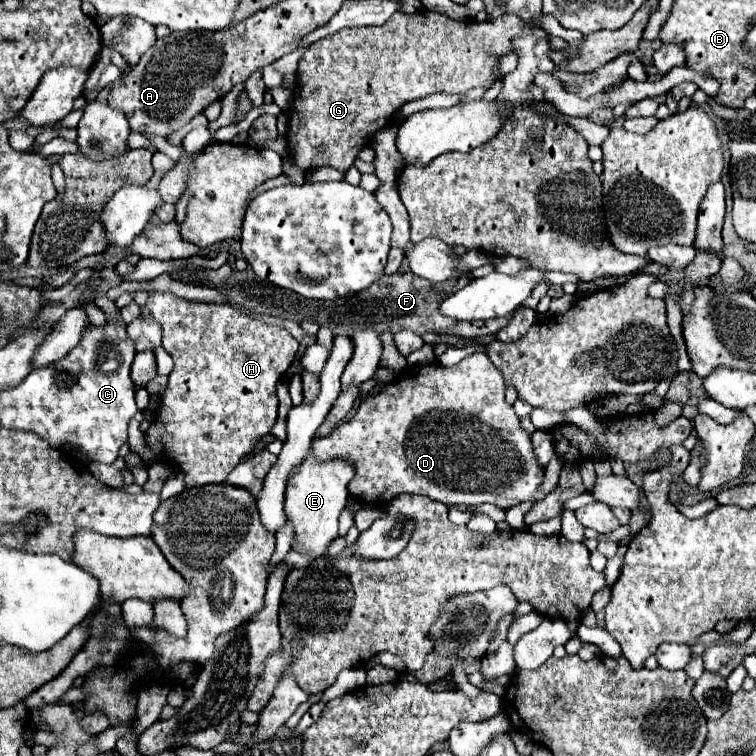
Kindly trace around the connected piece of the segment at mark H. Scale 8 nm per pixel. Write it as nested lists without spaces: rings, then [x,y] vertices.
[[[150,292],[146,308],[154,320],[162,324],[162,346],[174,358],[170,382],[160,394],[162,404],[156,420],[146,432],[146,440],[156,452],[158,462],[168,462],[184,472],[186,486],[220,484],[238,466],[238,462],[252,452],[256,442],[270,434],[276,424],[276,384],[294,362],[298,342],[282,326],[270,326],[260,318],[250,318],[228,304],[202,304],[180,298],[172,292]]]

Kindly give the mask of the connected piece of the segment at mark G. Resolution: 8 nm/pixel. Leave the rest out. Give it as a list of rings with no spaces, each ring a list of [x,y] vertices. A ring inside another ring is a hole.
[[[418,10],[416,14],[396,12],[382,26],[344,28],[344,32],[336,32],[310,44],[298,64],[298,80],[294,86],[286,132],[294,162],[304,172],[316,166],[334,166],[336,170],[346,172],[354,164],[358,152],[374,140],[378,130],[392,124],[396,112],[406,102],[426,98],[436,92],[460,94],[474,86],[486,86],[492,78],[496,60],[512,50],[512,38],[522,32],[522,26],[524,22],[518,16],[508,14],[488,22],[464,22],[452,20],[440,12]],[[320,146],[324,146],[324,154],[318,154],[316,148]]]

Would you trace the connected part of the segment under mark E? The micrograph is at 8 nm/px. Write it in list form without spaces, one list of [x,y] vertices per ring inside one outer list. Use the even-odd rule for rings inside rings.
[[[312,452],[306,454],[298,472],[286,482],[286,516],[296,530],[292,548],[314,556],[326,552],[326,546],[338,536],[338,516],[346,506],[348,482],[354,478],[354,472],[356,468],[348,460],[318,460]]]

